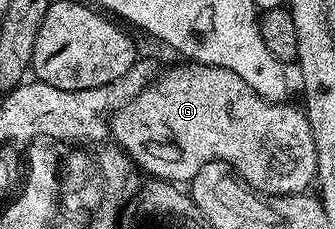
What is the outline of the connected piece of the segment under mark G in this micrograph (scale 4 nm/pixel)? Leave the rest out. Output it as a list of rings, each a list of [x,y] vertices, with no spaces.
[[[177,63],[174,69],[169,69],[157,82],[146,84],[137,96],[121,106],[111,117],[111,137],[124,152],[134,166],[142,165],[149,172],[150,178],[158,181],[172,181],[174,183],[192,182],[193,176],[199,171],[199,167],[207,167],[207,163],[212,161],[228,161],[230,169],[253,190],[254,193],[264,195],[266,198],[287,197],[290,193],[304,193],[316,182],[317,160],[315,159],[315,139],[311,139],[311,123],[307,123],[307,115],[304,108],[297,109],[290,103],[274,103],[255,95],[235,71],[227,71],[221,67],[211,67],[210,65],[199,65],[196,63]]]

